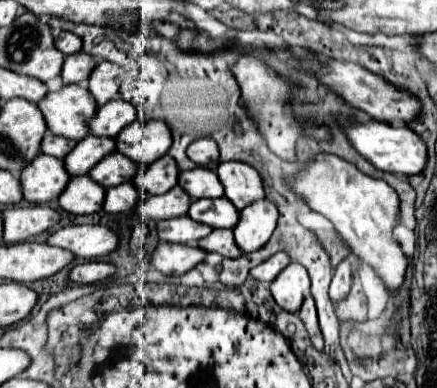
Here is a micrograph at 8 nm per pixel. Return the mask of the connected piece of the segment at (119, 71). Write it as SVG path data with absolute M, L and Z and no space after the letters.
M103 61L99 63L95 69L91 69L91 77L87 77L87 81L83 83L67 83L67 85L81 85L81 87L87 87L87 93L90 93L95 97L95 101L99 105L105 105L107 101L115 99L119 95L119 85L125 77L125 69L111 63L111 61Z

